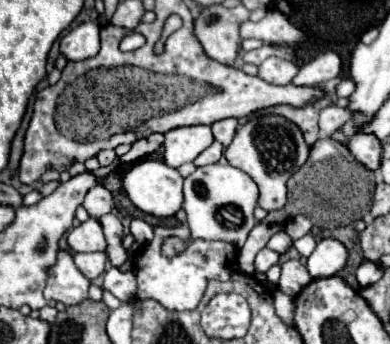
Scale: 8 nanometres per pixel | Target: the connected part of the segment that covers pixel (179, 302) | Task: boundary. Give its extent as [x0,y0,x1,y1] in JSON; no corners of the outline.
[134,209,236,311]

